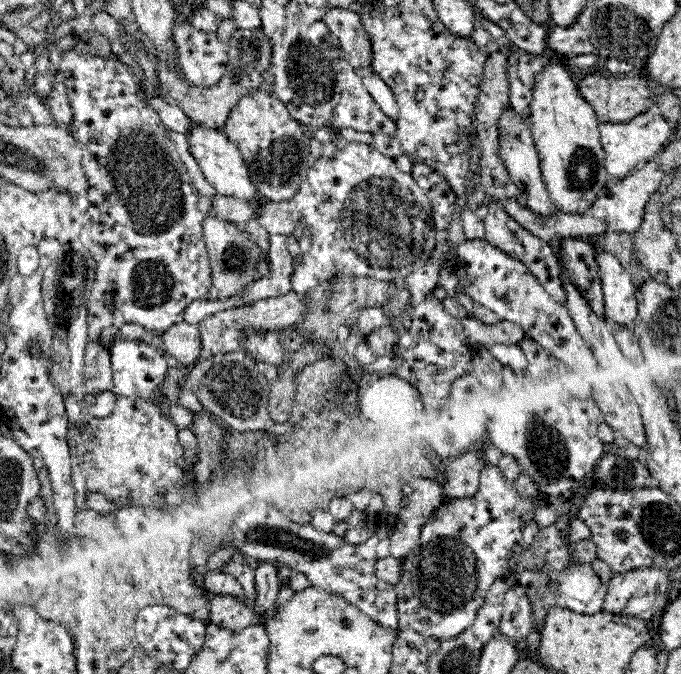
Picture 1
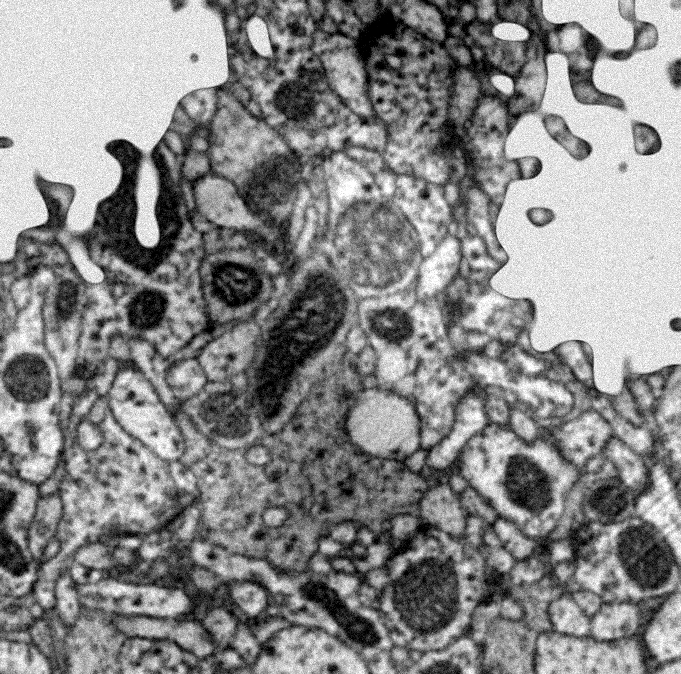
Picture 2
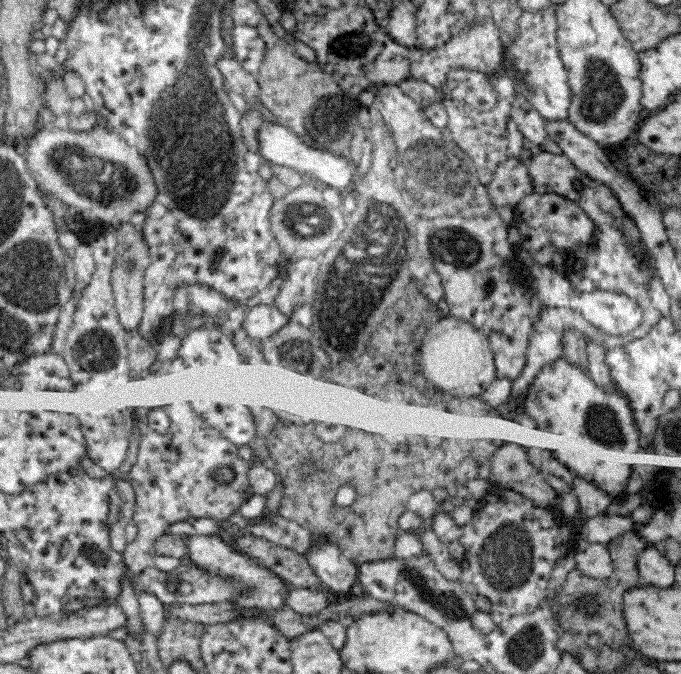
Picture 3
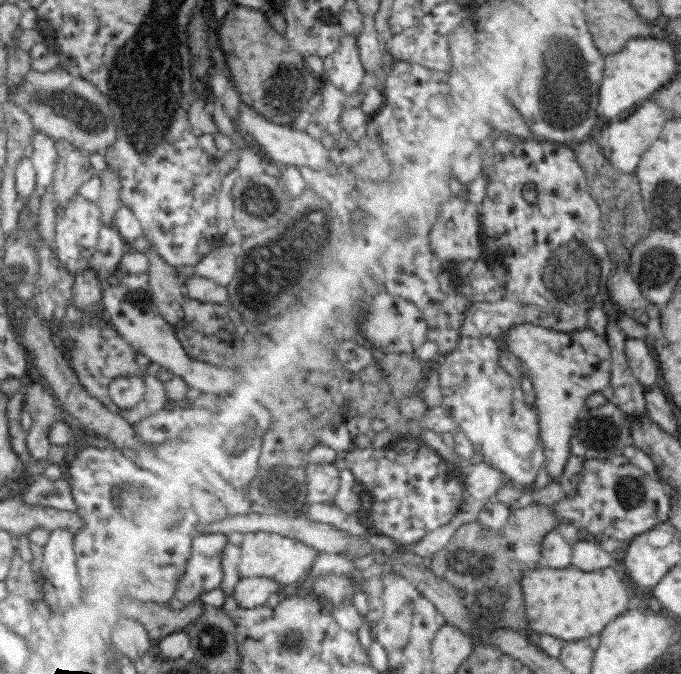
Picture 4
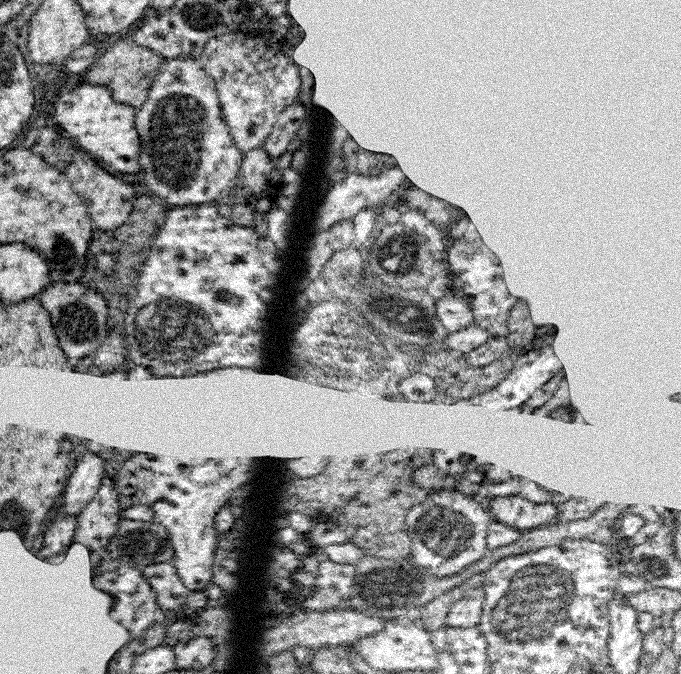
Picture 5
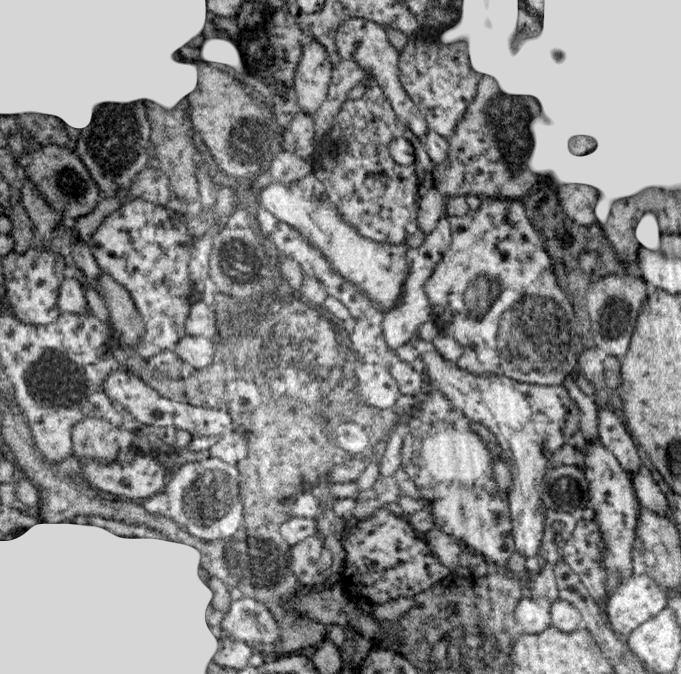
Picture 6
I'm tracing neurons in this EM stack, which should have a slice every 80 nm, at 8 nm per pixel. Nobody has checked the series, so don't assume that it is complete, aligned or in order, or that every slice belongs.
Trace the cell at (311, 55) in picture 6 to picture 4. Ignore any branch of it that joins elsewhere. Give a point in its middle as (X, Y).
(347, 72)

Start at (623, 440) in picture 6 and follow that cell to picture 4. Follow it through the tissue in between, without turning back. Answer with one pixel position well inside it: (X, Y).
(640, 355)

